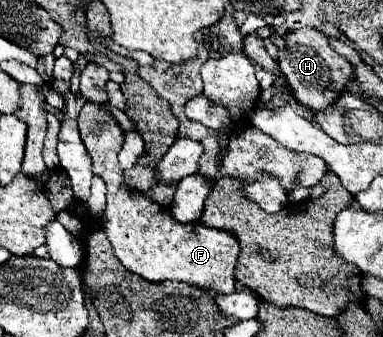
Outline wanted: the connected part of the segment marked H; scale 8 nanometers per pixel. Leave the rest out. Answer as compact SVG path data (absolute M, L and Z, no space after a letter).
M314 28L288 32L284 38L272 34L272 42L278 46L278 66L286 76L296 104L308 112L322 112L330 108L332 102L336 102L336 98L348 88L348 82L354 80L352 66L346 62L346 58L338 56L336 50L328 44L326 36Z

